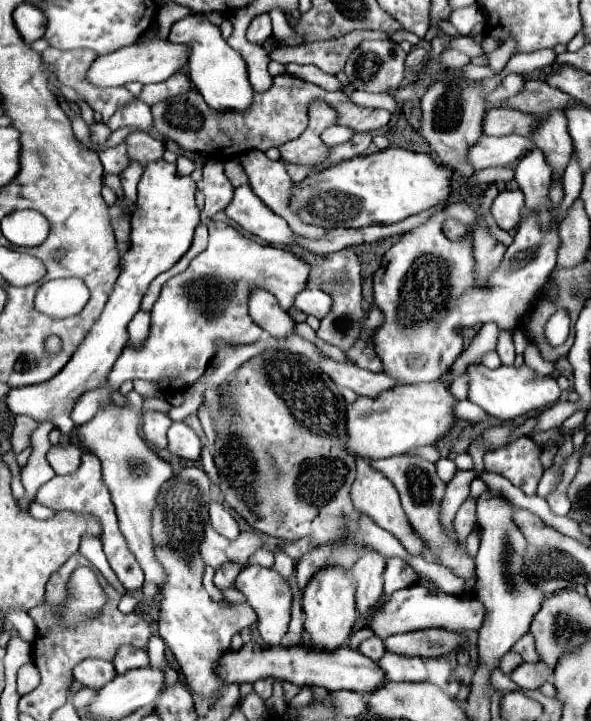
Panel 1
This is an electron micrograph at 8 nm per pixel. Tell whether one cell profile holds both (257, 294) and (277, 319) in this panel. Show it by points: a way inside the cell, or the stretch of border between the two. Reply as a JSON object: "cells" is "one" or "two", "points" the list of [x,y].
{"cells":"one","points":[[264,307]]}

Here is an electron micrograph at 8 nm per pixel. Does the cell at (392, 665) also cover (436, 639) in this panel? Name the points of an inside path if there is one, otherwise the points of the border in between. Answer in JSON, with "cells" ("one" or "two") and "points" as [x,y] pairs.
{"cells":"two","points":[[387,651],[402,656],[420,657],[426,661]]}

